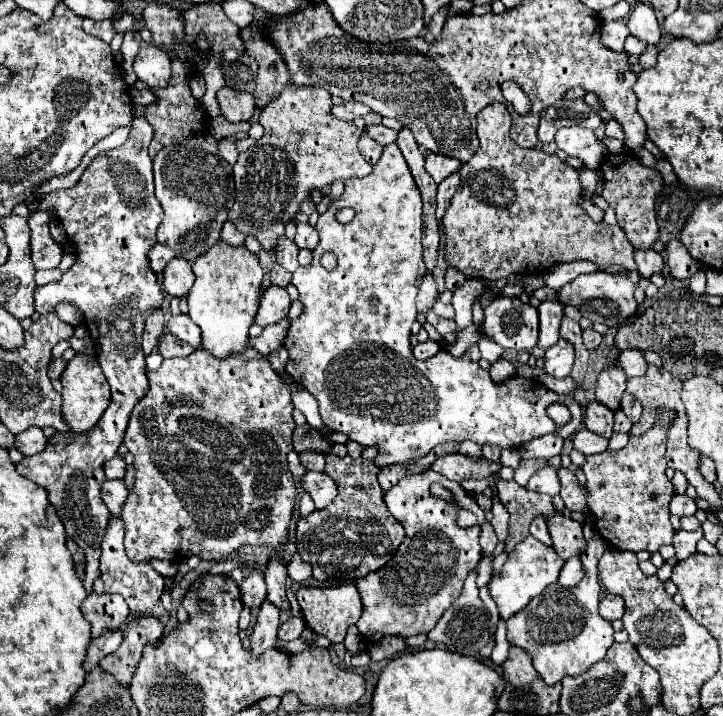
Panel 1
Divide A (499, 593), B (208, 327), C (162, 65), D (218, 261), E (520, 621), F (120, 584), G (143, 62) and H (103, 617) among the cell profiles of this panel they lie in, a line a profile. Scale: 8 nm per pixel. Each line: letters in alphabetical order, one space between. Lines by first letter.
A
B D
C G
E
F
H

